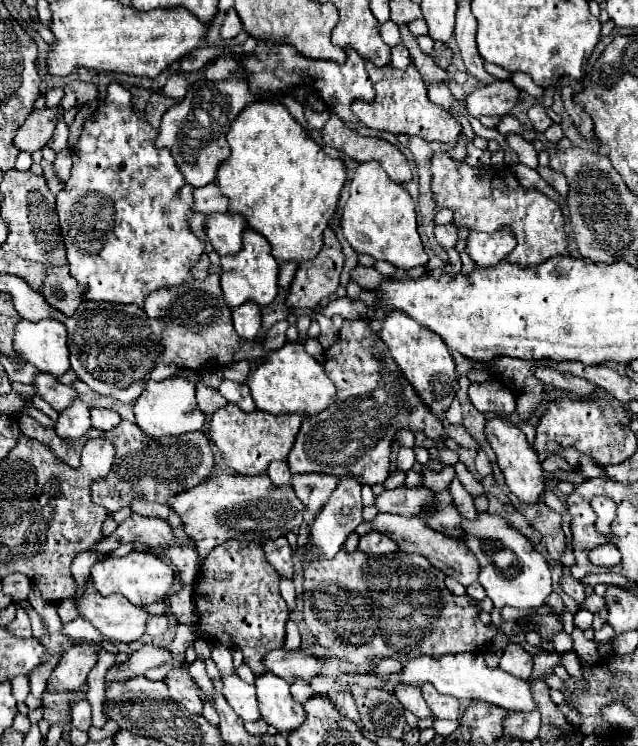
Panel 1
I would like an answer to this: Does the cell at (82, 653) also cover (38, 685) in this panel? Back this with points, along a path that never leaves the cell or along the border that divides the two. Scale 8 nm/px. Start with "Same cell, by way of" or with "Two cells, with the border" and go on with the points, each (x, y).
Two cells, with the border (46, 691), (50, 679), (50, 674), (52, 673), (52, 670), (54, 670), (54, 668), (58, 666), (58, 664), (61, 662), (61, 656)

